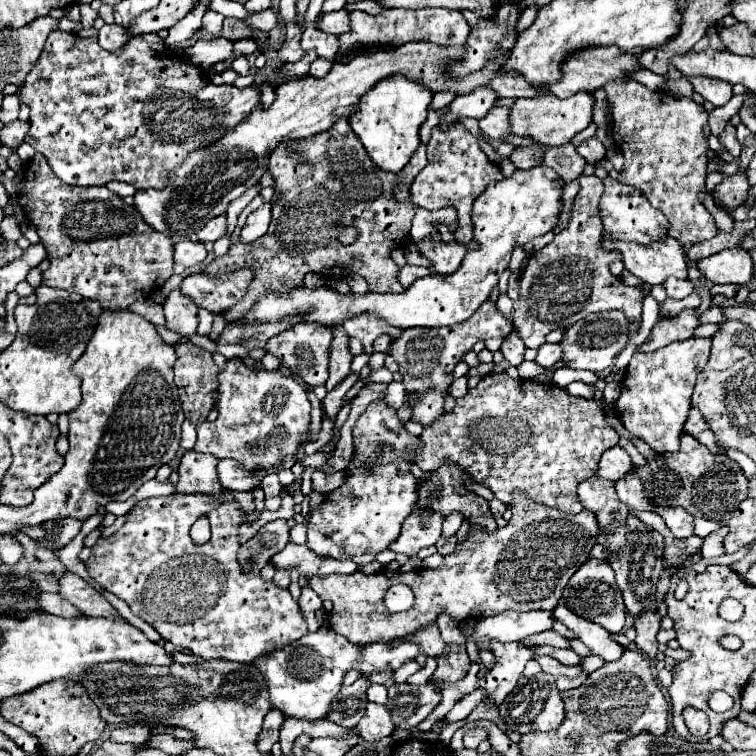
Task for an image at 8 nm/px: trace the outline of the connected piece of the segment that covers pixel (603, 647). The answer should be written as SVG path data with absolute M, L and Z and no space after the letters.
M559 605L553 615L563 623L567 625L575 635L577 639L581 639L595 655L603 657L605 661L615 661L623 655L623 647L619 643L615 643L609 635L607 629L603 629L601 625L597 623L591 623L587 619L581 619L579 615L575 615L573 611L569 611L565 605Z

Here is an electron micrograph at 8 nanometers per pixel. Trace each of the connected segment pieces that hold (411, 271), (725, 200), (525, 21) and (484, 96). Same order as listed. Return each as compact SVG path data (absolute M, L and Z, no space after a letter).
M405 265L405 267L401 267L401 271L399 271L399 281L401 281L401 285L403 287L409 287L411 283L415 283L419 277L425 277L427 273L431 273L429 269L425 269L425 267L415 267L415 265Z
M735 173L731 177L725 177L711 195L715 199L715 205L719 205L725 211L731 211L735 209L735 205L743 205L743 201L747 199L747 191L749 191L747 175Z
M532 5L522 13L516 26L516 32L518 35L531 26L537 16L538 10L539 8L536 5Z
M479 87L479 89L475 89L473 93L459 95L459 97L449 105L451 111L441 117L441 125L447 127L449 123L455 123L457 117L481 119L481 117L487 115L487 111L495 105L497 99L499 99L499 95L493 93L491 87Z

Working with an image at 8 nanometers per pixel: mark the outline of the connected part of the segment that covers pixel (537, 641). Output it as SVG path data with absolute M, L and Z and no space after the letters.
M545 631L545 633L539 633L539 635L527 637L523 641L523 645L525 647L531 647L531 645L551 645L551 647L563 647L565 649L565 647L569 647L569 641L563 635L555 633L555 631Z

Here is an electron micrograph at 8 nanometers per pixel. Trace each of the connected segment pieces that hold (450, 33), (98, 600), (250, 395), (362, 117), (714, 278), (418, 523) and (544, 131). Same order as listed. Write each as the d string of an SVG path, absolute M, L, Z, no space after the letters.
M385 9L379 15L367 15L363 11L351 11L351 31L341 35L341 49L349 49L353 45L363 47L381 47L381 45L403 45L411 41L431 41L437 45L463 45L467 41L467 33L471 33L469 23L463 19L459 11L449 9Z
M65 573L63 577L59 577L59 595L71 601L77 609L81 609L89 617L119 617L121 619L117 609L75 573Z
M229 359L223 369L219 369L219 401L217 401L219 417L213 423L197 425L197 445L195 451L211 453L217 459L237 459L247 469L269 469L281 457L293 455L299 447L301 437L309 431L309 413L311 403L307 399L305 387L291 377L281 375L279 371L263 371L253 369L243 363L243 359Z
M387 77L387 81L381 81L379 85L375 85L375 89L371 89L371 93L363 95L363 101L359 101L349 123L375 165L379 165L383 171L397 173L409 163L411 155L421 143L419 127L427 119L431 99L431 89L407 81L407 77Z
M733 247L733 249L723 249L711 257L701 259L697 263L697 269L713 285L735 283L741 287L741 285L751 283L753 261L751 261L749 251L741 247Z
M415 507L411 511L411 517L403 521L403 529L395 539L395 545L391 545L391 551L403 555L417 555L419 549L437 543L437 539L441 537L441 525L443 525L441 513Z
M575 93L569 99L557 99L555 95L515 99L509 121L513 135L529 137L541 145L565 145L593 121L593 97L589 93Z

